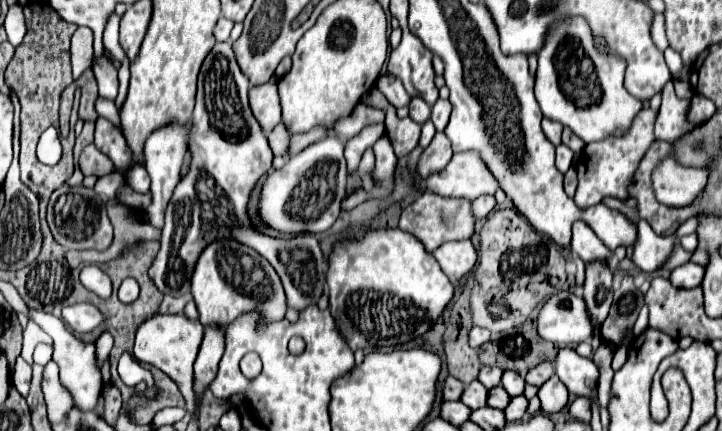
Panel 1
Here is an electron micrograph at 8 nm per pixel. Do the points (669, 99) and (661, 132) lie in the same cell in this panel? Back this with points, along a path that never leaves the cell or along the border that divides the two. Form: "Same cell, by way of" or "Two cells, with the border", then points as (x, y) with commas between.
Same cell, by way of (663, 132)

